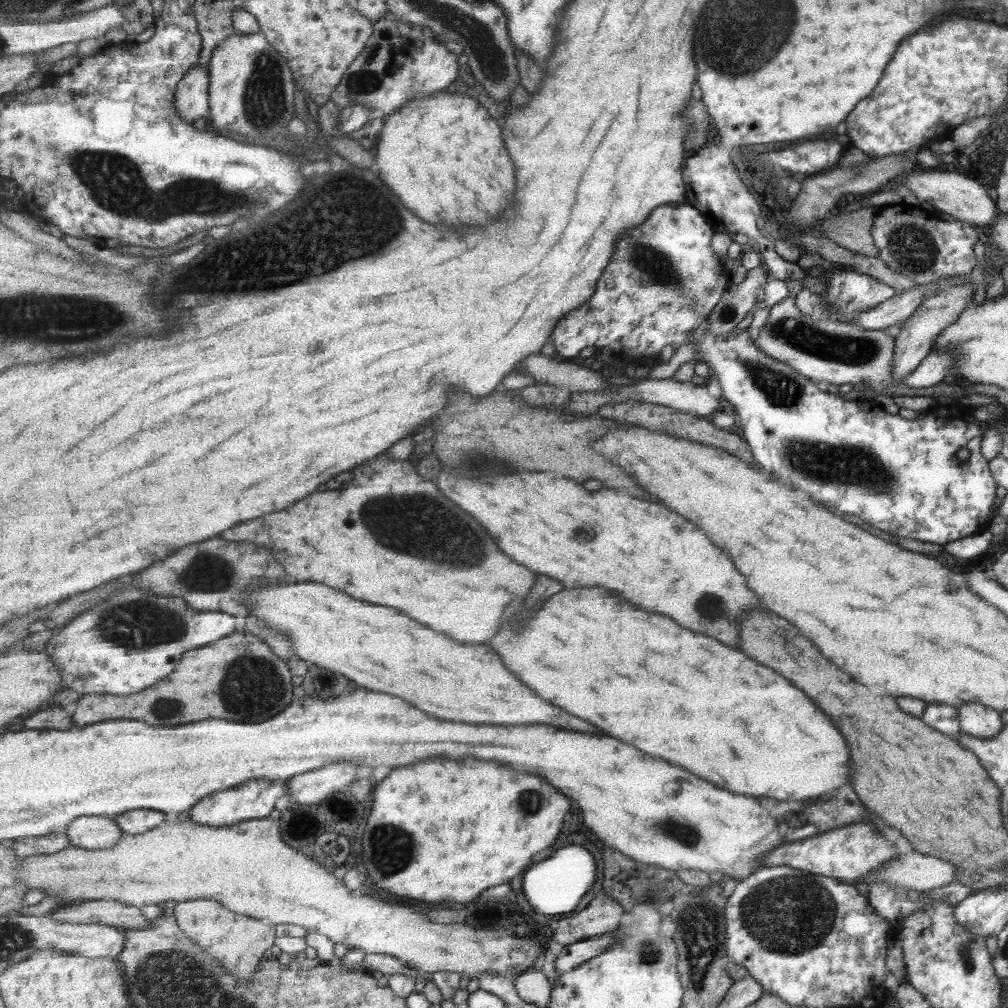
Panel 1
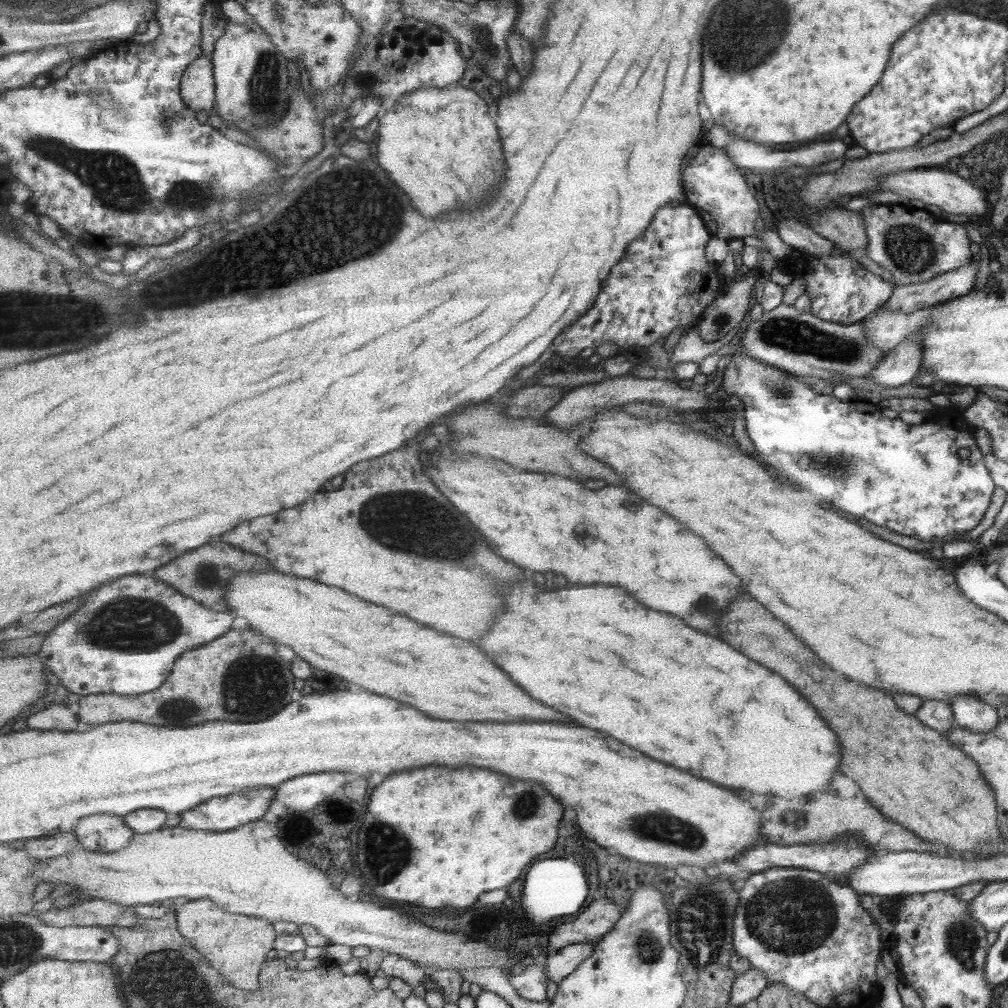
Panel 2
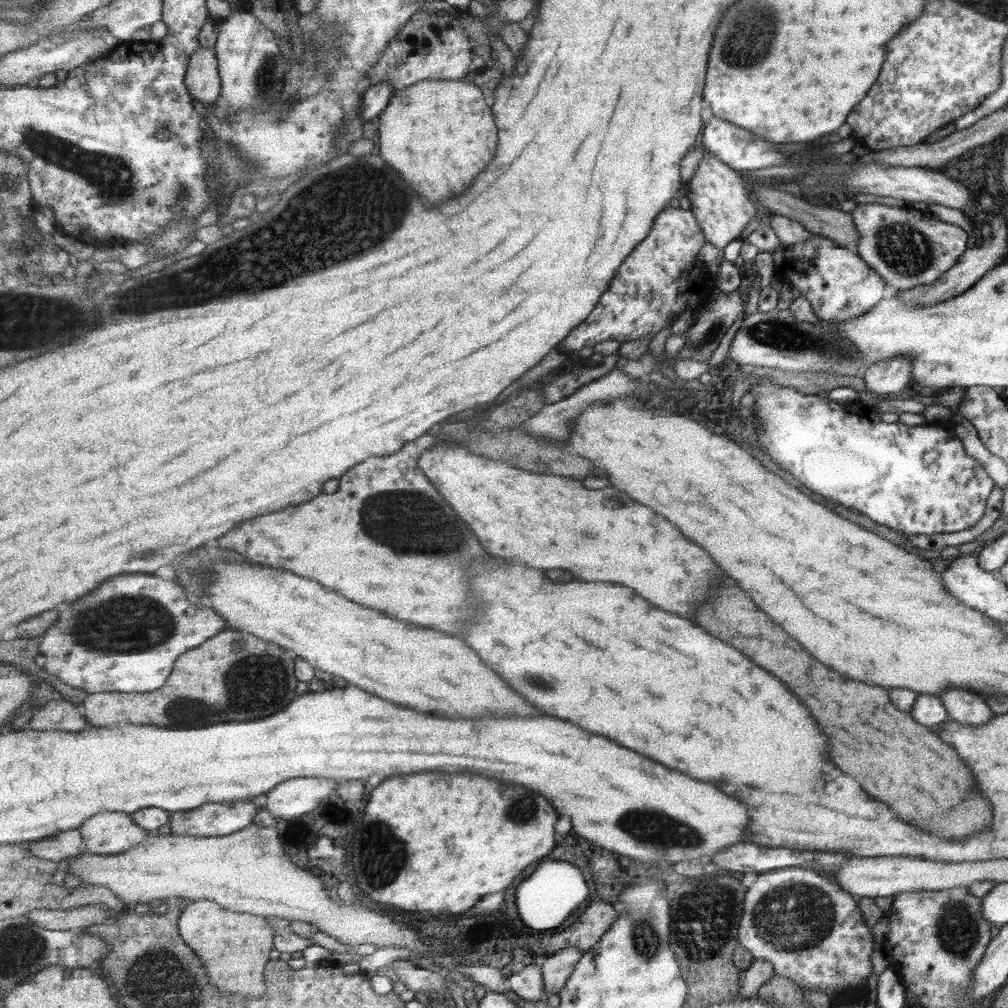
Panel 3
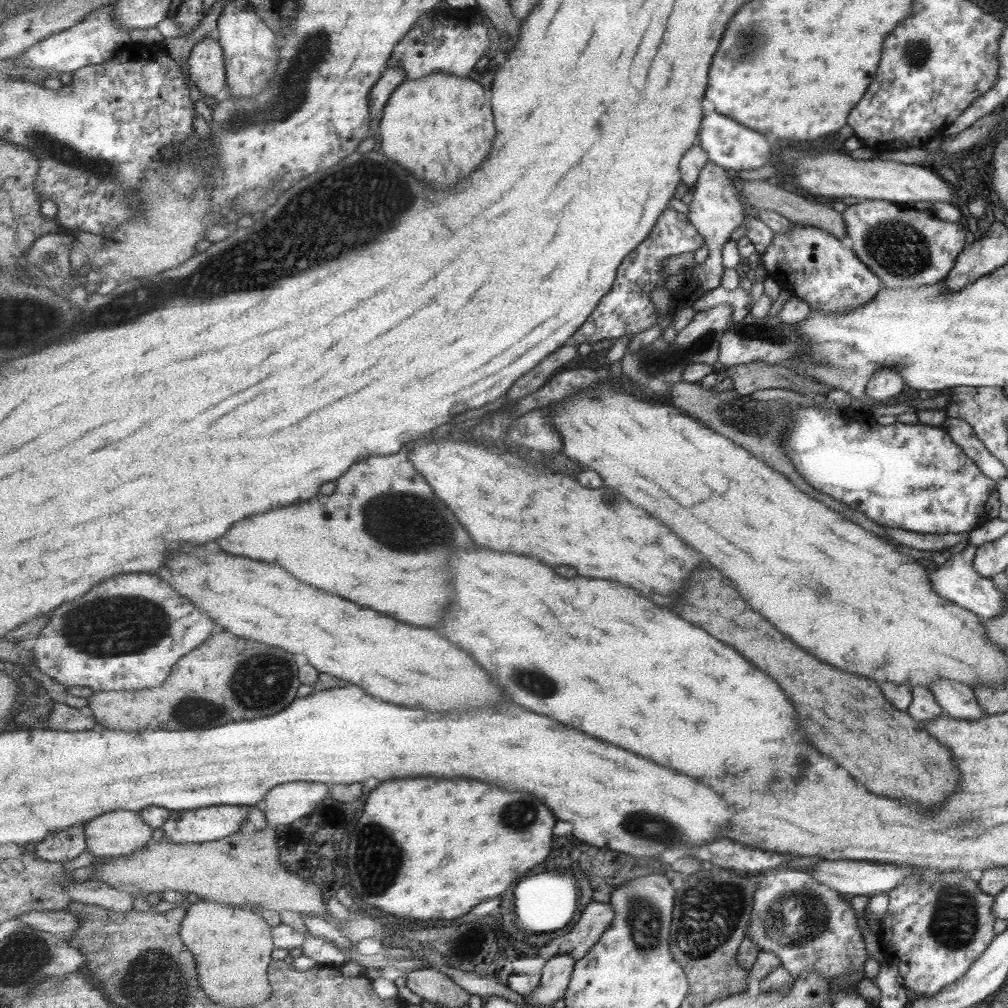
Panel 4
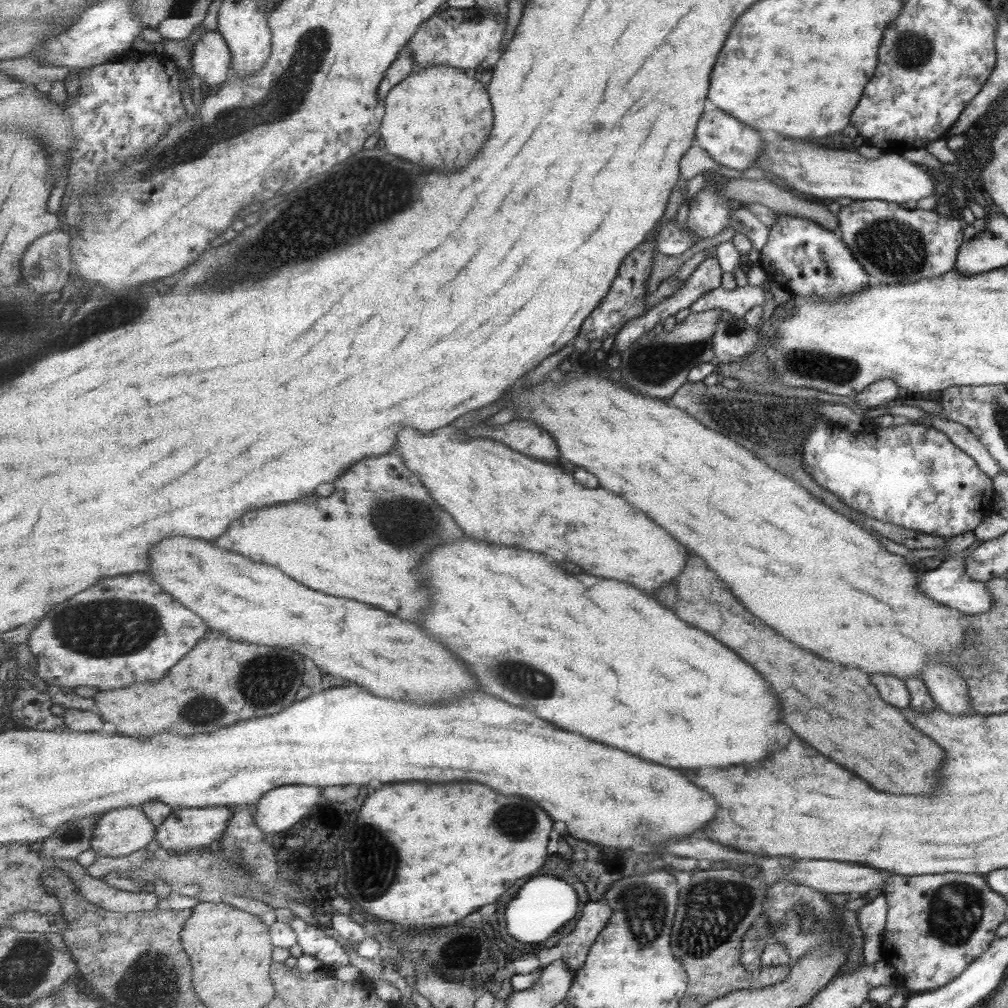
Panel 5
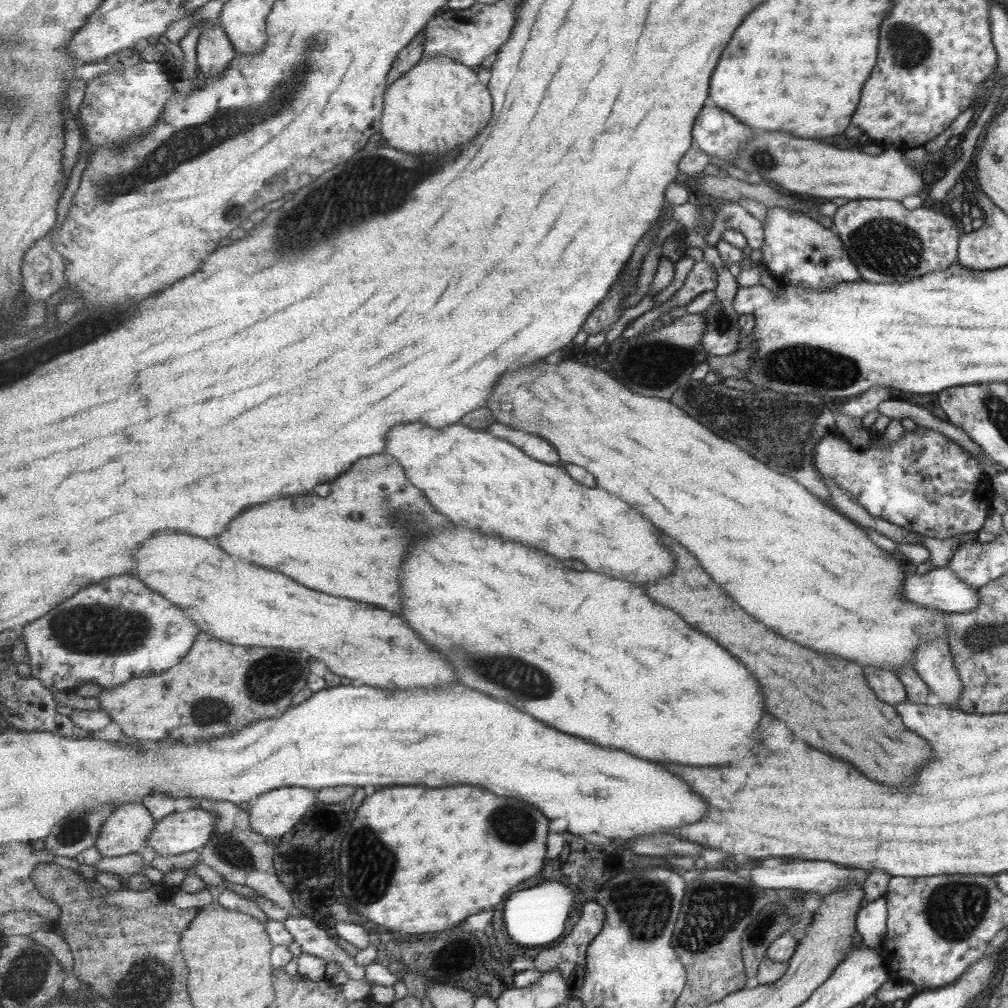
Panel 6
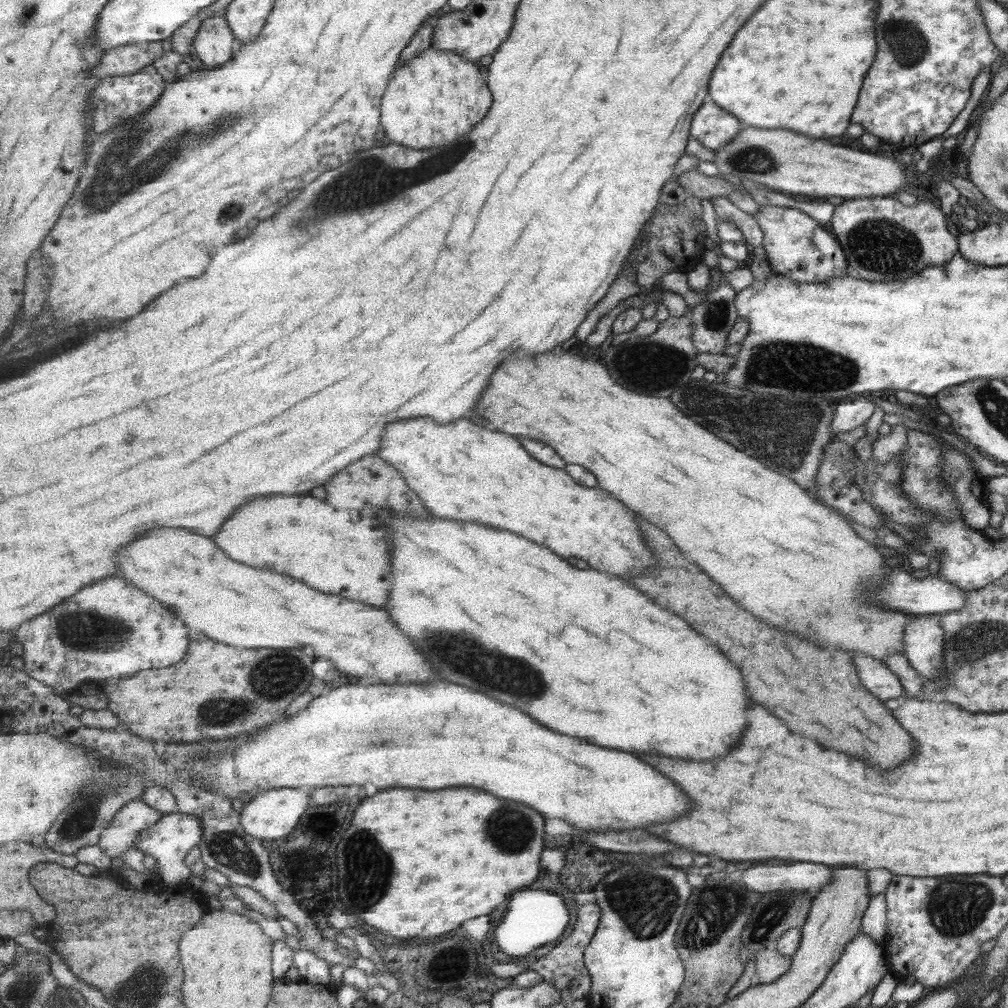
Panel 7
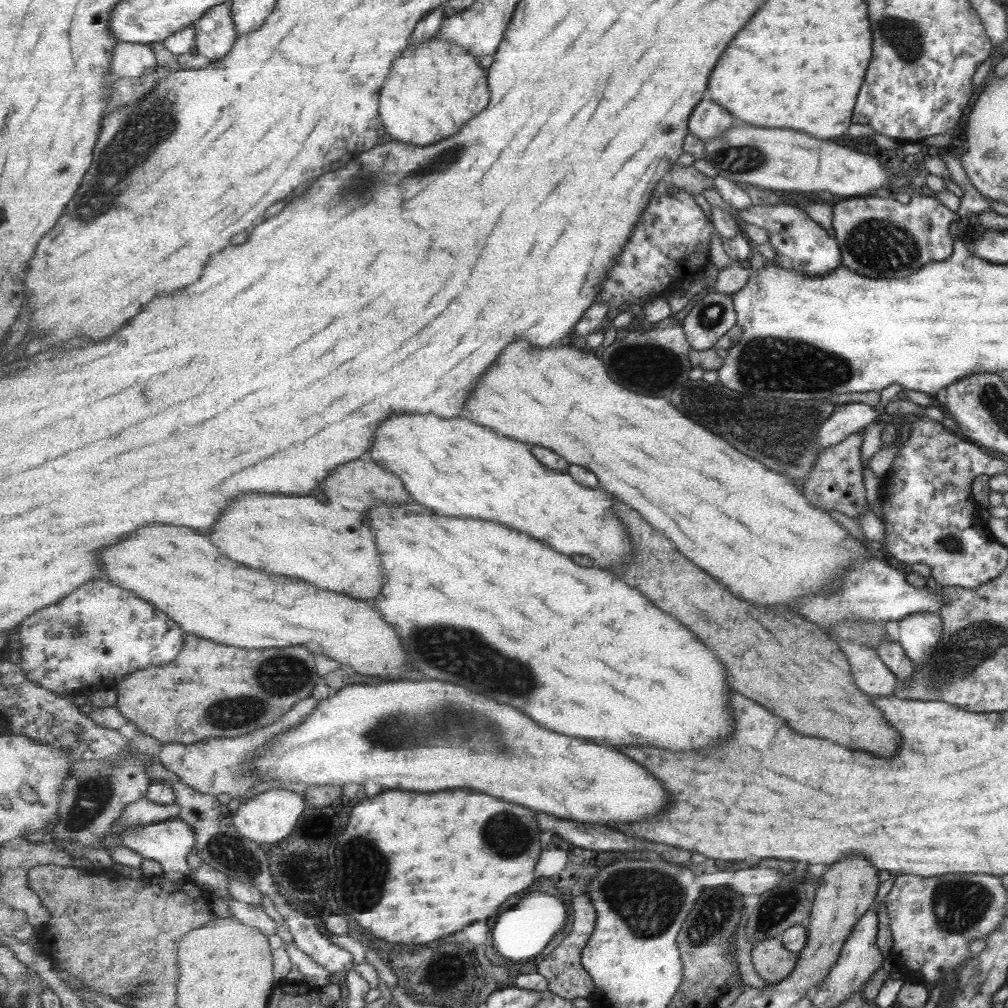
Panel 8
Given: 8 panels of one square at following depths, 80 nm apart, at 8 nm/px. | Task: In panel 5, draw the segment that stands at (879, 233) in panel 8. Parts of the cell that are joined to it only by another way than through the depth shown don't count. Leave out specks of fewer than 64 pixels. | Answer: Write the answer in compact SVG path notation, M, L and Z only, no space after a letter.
M855 200L841 207L836 217L837 235L876 284L911 284L946 274L954 268L957 250L963 245L959 220L943 218L933 209L905 209L891 201Z

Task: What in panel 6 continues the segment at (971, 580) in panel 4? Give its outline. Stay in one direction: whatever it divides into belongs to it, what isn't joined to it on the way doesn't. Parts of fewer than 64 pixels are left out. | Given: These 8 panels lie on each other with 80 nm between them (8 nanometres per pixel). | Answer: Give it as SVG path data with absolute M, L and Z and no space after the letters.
M947 566L934 568L925 574L911 574L905 578L903 584L903 598L909 602L918 604L921 608L935 610L947 614L964 614L977 610L981 606L980 590L971 588L971 585L963 584L958 576Z

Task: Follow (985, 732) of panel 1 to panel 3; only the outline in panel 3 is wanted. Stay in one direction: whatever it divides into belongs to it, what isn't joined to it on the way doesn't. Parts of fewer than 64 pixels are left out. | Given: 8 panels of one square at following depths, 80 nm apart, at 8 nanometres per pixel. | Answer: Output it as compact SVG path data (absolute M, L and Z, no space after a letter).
M948 687L940 694L950 721L961 725L981 726L989 723L994 714L982 696L960 688Z

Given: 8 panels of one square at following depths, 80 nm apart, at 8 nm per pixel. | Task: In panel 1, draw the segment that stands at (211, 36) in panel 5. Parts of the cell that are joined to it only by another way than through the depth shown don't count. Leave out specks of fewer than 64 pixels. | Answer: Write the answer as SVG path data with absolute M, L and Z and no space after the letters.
M196 64L179 81L175 93L175 109L182 120L193 123L209 116L210 103L210 71Z

